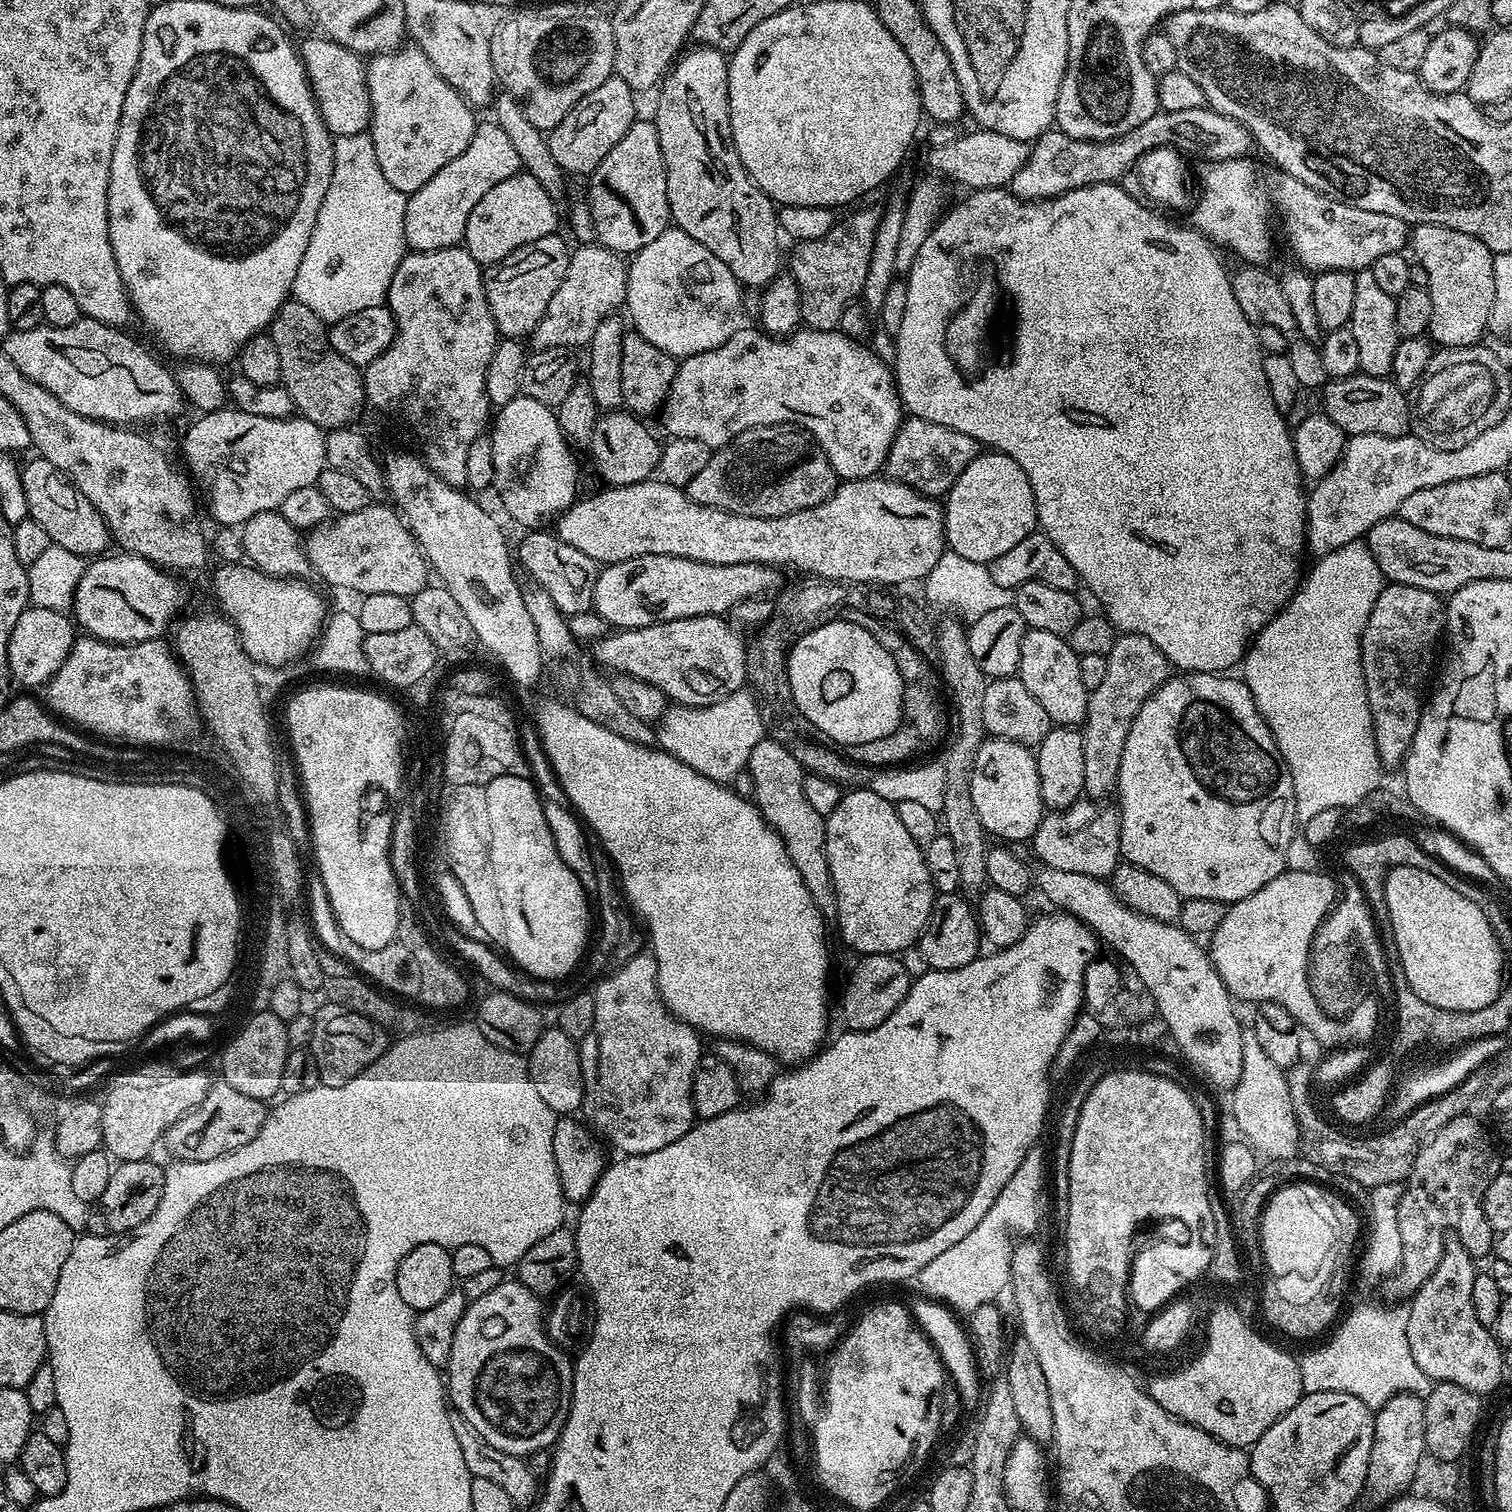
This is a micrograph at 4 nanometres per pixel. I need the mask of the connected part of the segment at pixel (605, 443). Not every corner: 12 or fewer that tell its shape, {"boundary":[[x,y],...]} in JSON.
{"boundary":[[627,410],[597,415],[587,451],[605,485],[659,469],[662,444]]}

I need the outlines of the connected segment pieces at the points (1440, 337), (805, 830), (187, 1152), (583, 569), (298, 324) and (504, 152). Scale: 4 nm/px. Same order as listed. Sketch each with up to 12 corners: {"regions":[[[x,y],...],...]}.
{"regions":[[[1415,225],[1428,327],[1443,348],[1479,343],[1493,310],[1494,253]],[[767,738],[746,769],[764,821],[782,838],[820,911],[836,910],[826,817],[805,775]],[[223,1082],[170,1126],[180,1160],[222,1158],[262,1130],[265,1101]],[[528,530],[521,564],[565,614],[591,609],[596,561]],[[290,298],[268,335],[297,413],[329,432],[356,422],[361,369]],[[495,122],[406,202],[411,251],[455,248],[522,165]]]}

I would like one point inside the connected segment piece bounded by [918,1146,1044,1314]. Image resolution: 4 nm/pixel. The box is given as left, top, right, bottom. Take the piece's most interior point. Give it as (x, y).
(971, 1273)

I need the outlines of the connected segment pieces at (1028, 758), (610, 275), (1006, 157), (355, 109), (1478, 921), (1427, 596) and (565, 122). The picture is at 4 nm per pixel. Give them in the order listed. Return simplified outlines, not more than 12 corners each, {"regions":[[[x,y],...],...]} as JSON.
{"regions":[[[985,739],[970,794],[985,833],[1031,841],[1046,815],[1033,749]],[[573,247],[533,349],[579,349],[624,304],[628,264]],[[977,127],[928,156],[964,190],[1008,188],[1031,143]],[[323,35],[300,61],[333,137],[372,123],[365,61]],[[1418,866],[1390,868],[1406,982],[1447,1012],[1504,986],[1486,914]],[[1385,583],[1360,636],[1374,742],[1408,757],[1444,604]],[[615,74],[547,133],[565,174],[591,177],[638,119]]]}

